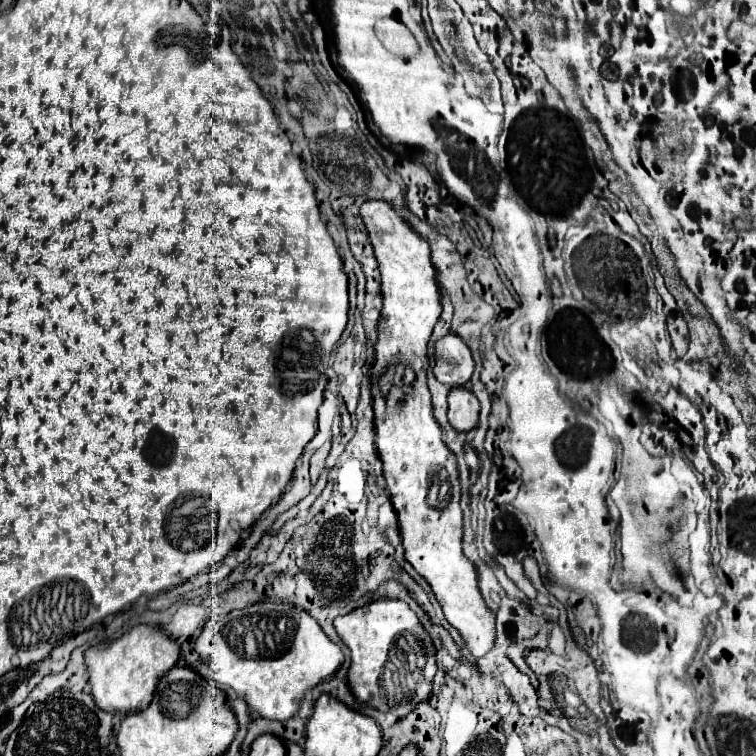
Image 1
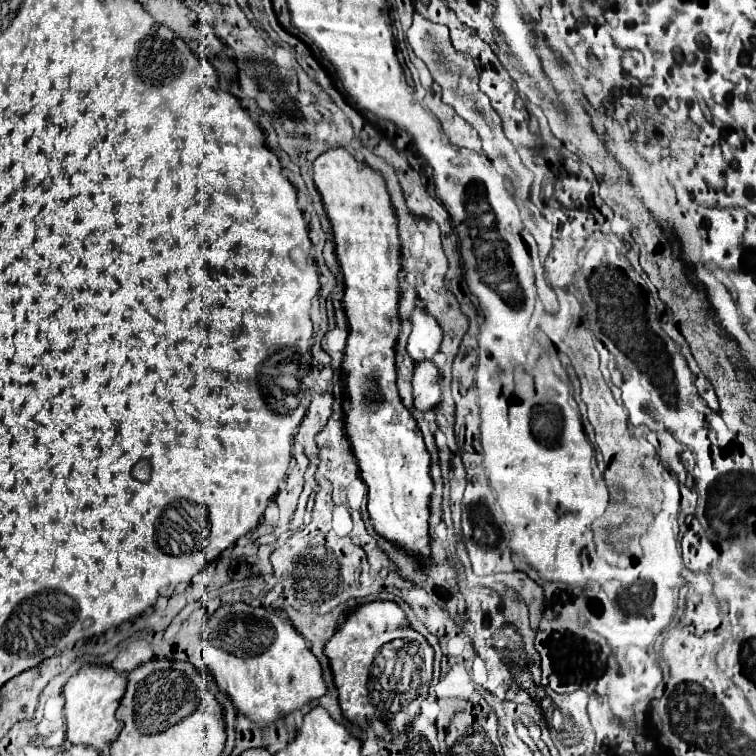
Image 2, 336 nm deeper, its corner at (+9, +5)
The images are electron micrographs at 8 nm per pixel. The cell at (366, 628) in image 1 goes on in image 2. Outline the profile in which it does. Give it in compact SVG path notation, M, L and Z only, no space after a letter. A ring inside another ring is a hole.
M374 600L358 606L344 620L344 624L334 632L334 636L324 644L324 654L328 656L332 666L342 714L350 722L356 722L356 724L372 722L380 714L380 730L376 730L376 734L382 738L386 730L404 730L420 712L420 704L428 696L428 684L432 680L434 650L422 634L412 630L404 610L396 602Z

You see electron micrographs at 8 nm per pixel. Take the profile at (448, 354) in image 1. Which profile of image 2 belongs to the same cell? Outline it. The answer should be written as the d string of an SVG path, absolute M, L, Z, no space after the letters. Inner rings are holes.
M416 308L412 312L412 334L406 346L412 360L414 362L432 360L434 354L440 350L442 338L444 338L444 330L440 328L440 324L430 314Z

